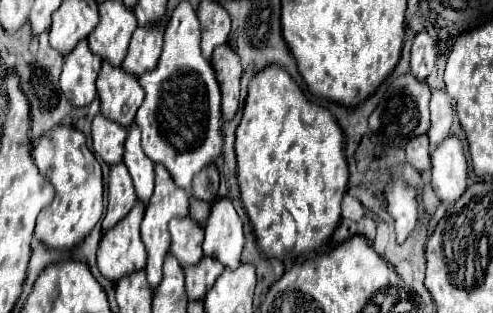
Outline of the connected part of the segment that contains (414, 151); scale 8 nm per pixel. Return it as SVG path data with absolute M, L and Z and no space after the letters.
M421 135L415 137L411 141L407 141L405 145L405 153L407 153L407 161L419 171L427 171L431 167L431 159L429 159L429 137Z

